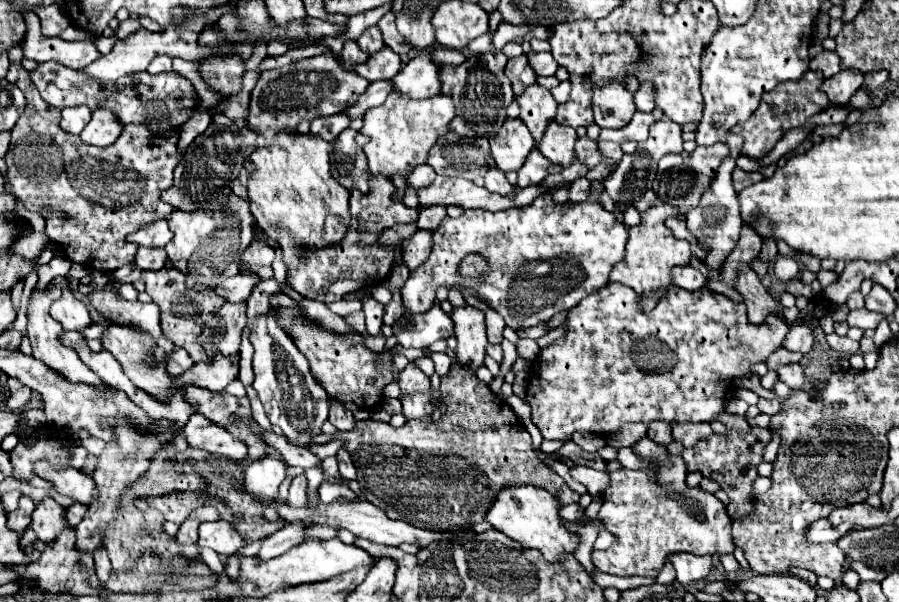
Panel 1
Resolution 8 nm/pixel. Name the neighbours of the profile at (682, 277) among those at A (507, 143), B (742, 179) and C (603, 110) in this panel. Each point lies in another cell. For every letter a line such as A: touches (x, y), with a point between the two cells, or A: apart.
A: apart
B: apart
C: apart

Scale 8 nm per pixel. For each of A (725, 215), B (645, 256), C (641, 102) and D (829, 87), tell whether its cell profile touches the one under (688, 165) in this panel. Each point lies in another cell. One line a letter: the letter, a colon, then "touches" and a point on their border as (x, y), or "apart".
A: touches (706, 188)
B: touches (671, 206)
C: apart
D: apart

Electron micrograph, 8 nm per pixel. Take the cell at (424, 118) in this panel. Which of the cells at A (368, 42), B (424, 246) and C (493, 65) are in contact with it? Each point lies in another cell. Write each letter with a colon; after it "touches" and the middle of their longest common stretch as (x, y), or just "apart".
A: apart
B: apart
C: touches (454, 107)

